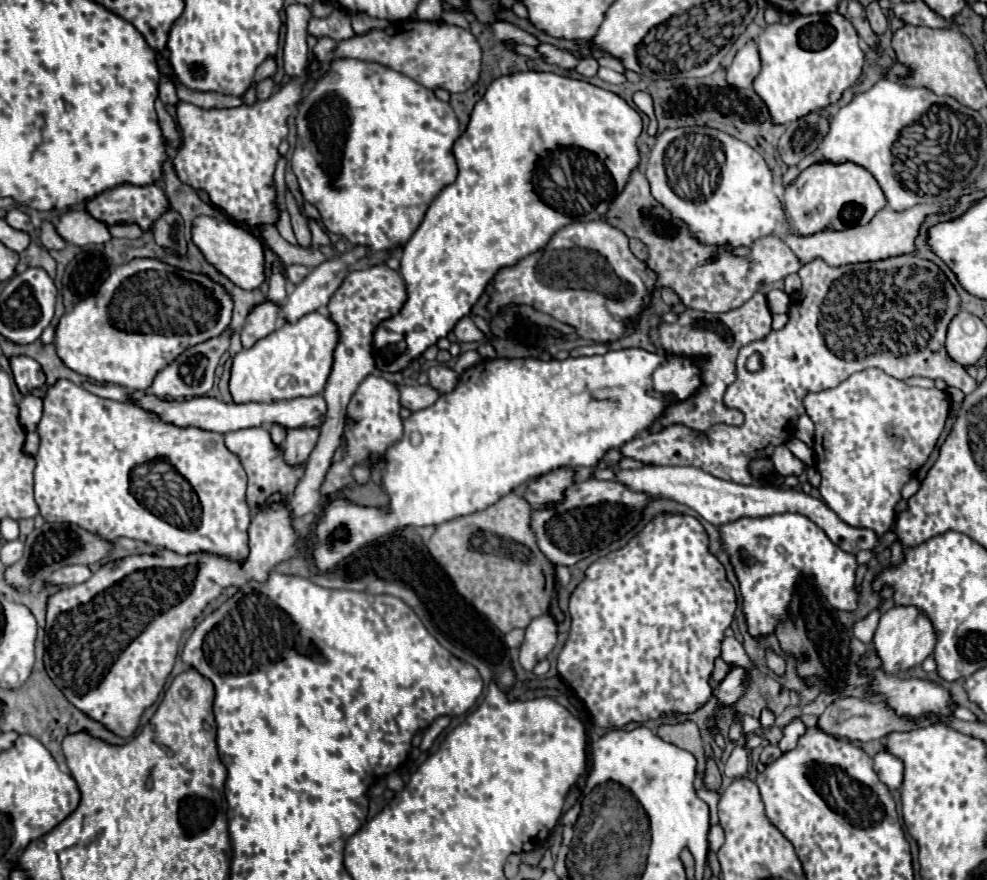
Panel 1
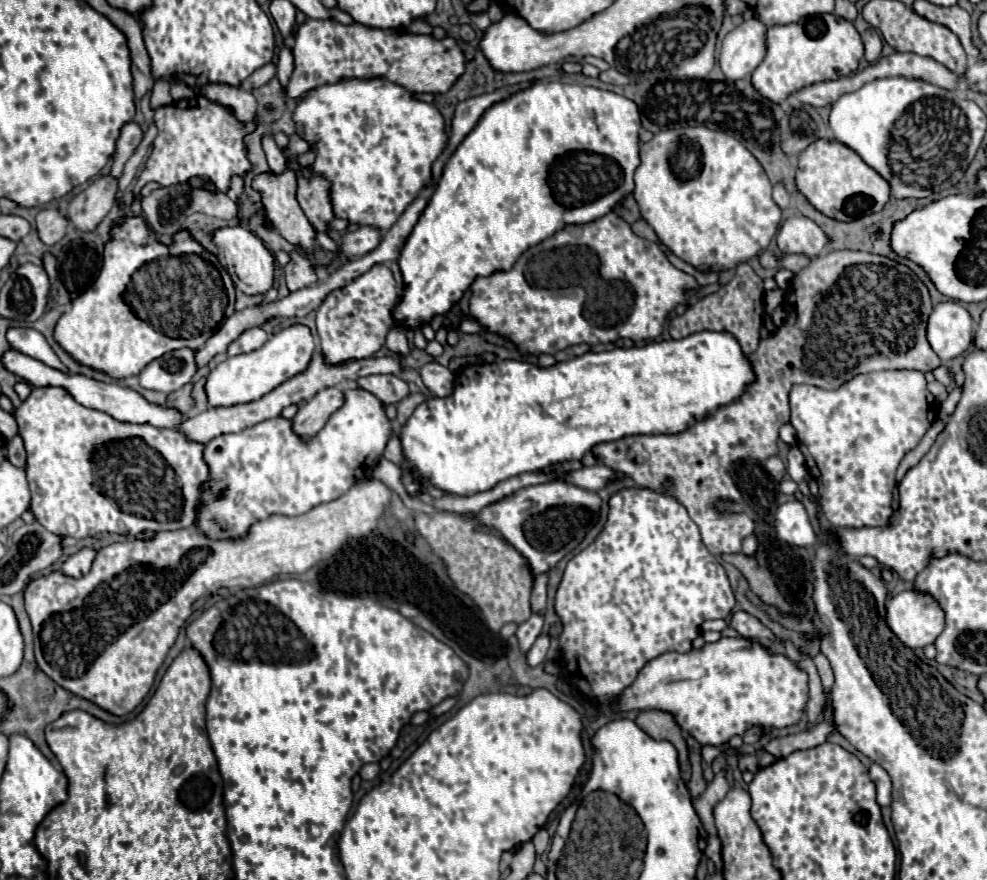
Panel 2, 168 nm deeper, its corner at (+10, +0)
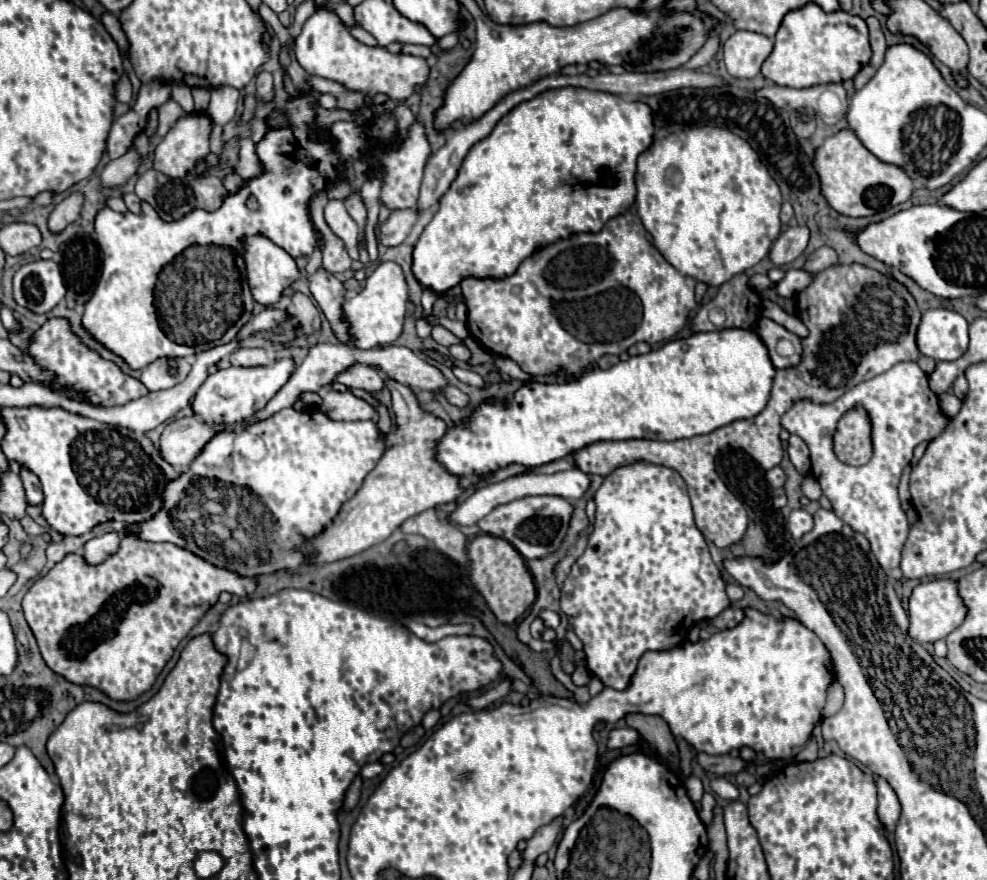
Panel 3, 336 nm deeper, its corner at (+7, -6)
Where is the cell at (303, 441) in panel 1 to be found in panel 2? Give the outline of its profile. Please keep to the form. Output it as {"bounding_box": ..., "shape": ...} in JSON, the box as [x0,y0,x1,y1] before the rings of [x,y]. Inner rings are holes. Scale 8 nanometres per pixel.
{"bounding_box":[292,388,344,440],"shape":[[[338,388],[320,390],[312,400],[300,406],[296,416],[292,418],[292,430],[302,440],[312,440],[312,436],[316,436],[322,430],[330,414],[338,410],[342,402],[344,402],[344,394]]]}

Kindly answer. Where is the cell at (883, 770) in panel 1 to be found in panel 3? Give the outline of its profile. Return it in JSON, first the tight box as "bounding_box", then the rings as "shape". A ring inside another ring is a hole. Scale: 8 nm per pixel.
{"bounding_box":[877,778,901,830],"shape":[[[877,778],[877,790],[879,790],[879,820],[887,830],[895,830],[895,824],[901,816],[901,804],[893,788],[887,784],[887,780]]]}

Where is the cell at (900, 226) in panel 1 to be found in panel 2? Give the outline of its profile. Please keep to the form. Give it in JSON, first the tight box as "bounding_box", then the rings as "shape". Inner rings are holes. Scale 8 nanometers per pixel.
{"bounding_box":[776,216,830,258],"shape":[[[806,216],[788,218],[780,226],[776,240],[782,254],[804,254],[808,258],[826,252],[830,246],[826,232]]]}

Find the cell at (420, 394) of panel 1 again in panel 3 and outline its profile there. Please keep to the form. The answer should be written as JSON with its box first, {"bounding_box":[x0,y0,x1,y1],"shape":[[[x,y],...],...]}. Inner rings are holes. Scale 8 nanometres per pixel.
{"bounding_box":[335,366,385,392],"shape":[[[351,366],[351,370],[343,370],[343,374],[339,374],[335,380],[347,388],[361,388],[367,392],[377,392],[385,386],[383,376],[377,374],[377,370],[371,366]]]}

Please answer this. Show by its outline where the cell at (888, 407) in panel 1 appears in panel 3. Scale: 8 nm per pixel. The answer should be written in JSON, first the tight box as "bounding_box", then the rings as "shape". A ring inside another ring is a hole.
{"bounding_box":[781,362,949,570],"shape":[[[899,362],[891,370],[887,370],[887,372],[879,374],[879,376],[851,388],[847,394],[837,398],[833,404],[815,404],[811,400],[801,400],[791,410],[787,410],[783,414],[783,418],[781,418],[781,426],[785,430],[789,430],[791,434],[799,434],[805,440],[805,444],[809,446],[811,474],[821,484],[823,494],[831,500],[833,512],[843,522],[847,522],[855,532],[861,532],[861,534],[867,536],[867,540],[871,542],[871,550],[873,550],[875,558],[879,560],[879,564],[885,570],[891,570],[891,568],[899,566],[901,550],[903,550],[903,544],[905,544],[907,534],[909,534],[909,522],[907,522],[905,512],[901,510],[899,496],[897,496],[897,486],[899,486],[901,474],[903,474],[905,466],[909,464],[915,446],[925,442],[925,440],[937,438],[947,428],[947,422],[949,422],[949,418],[941,412],[939,398],[937,398],[935,392],[931,392],[931,388],[927,384],[927,374],[917,366],[917,362]],[[857,404],[863,406],[871,416],[871,424],[873,424],[873,458],[865,466],[855,468],[855,466],[847,466],[847,464],[837,460],[837,456],[833,452],[833,432],[835,432],[837,420]]]}

